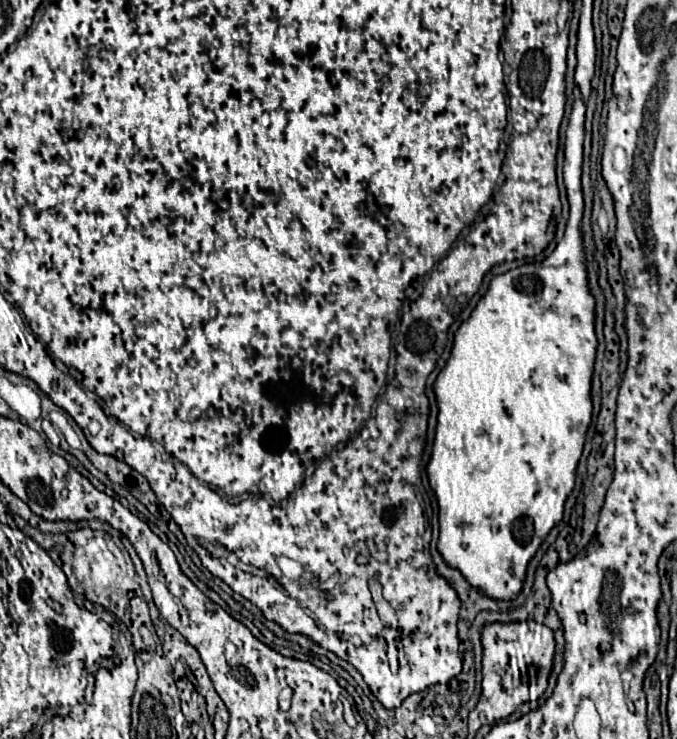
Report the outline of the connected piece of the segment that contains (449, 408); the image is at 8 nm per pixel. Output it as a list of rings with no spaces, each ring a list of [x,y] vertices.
[[[575,99],[570,114],[566,131],[566,149],[564,149],[564,183],[568,191],[570,201],[570,217],[566,223],[564,239],[556,245],[552,255],[548,255],[542,263],[526,263],[522,267],[510,269],[502,275],[496,275],[490,281],[490,287],[486,295],[478,301],[472,315],[460,325],[460,329],[454,335],[454,347],[450,353],[450,359],[446,361],[444,369],[438,373],[434,381],[434,395],[438,403],[438,425],[436,425],[436,437],[432,447],[432,457],[426,467],[430,487],[436,493],[438,505],[440,505],[440,539],[438,539],[438,551],[448,561],[450,567],[456,567],[462,571],[462,575],[472,583],[474,587],[480,587],[488,597],[494,599],[514,599],[520,589],[526,575],[526,565],[532,559],[532,555],[538,551],[540,543],[548,535],[548,531],[562,519],[564,501],[574,489],[574,477],[576,477],[576,465],[582,455],[586,431],[590,425],[592,415],[592,399],[590,399],[590,381],[594,371],[594,357],[596,357],[596,335],[594,335],[594,297],[588,291],[586,283],[586,265],[584,265],[584,253],[582,253],[582,233],[580,233],[580,219],[584,211],[584,199],[582,199],[582,187],[580,187],[580,167],[582,167],[582,141],[585,135],[586,104]]]

